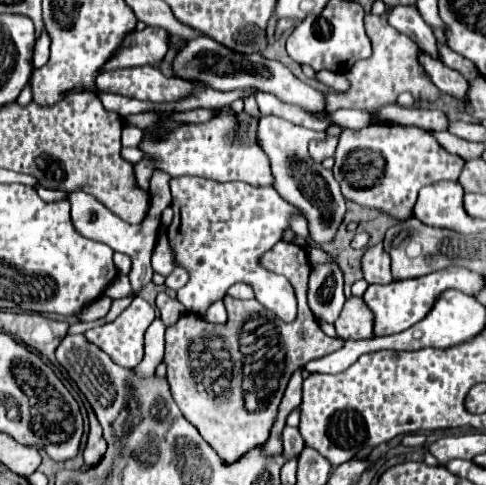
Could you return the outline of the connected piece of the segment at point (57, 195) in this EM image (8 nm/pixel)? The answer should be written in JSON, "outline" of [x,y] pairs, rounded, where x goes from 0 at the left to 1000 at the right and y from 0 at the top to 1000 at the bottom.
{"outline":[[[78,381],[78,386],[74,386],[74,394],[78,394],[78,402],[82,402],[91,414],[128,414],[128,410],[136,410],[136,406],[140,406],[140,398],[136,398],[136,394],[95,390],[95,386],[86,386],[86,381]]]}

